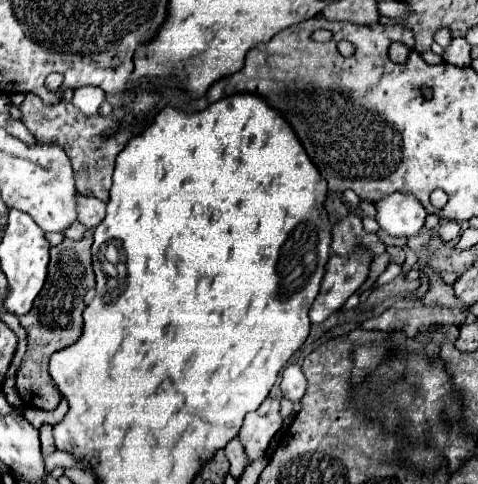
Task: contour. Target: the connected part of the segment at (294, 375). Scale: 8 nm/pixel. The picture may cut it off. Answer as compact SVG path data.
M290 364L282 370L282 396L294 402L292 416L300 410L300 400L306 392L306 376L302 374L302 368L298 364Z

